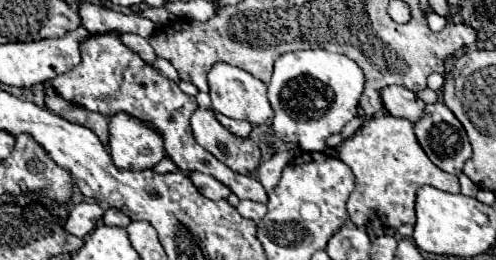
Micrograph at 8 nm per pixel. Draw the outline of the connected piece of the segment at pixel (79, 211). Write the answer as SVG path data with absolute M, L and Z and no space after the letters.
M77 203L73 205L67 217L65 229L71 235L83 239L95 229L95 223L101 219L101 215L103 215L103 209L99 207L99 203Z

